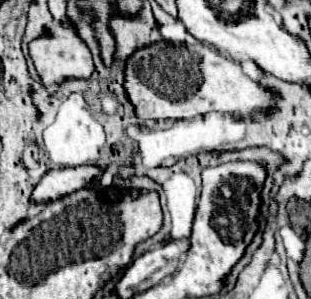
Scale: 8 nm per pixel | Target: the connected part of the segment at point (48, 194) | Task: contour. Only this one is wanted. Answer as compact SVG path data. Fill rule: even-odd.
M81 165L81 167L65 167L65 169L51 169L45 173L45 177L37 183L31 199L37 203L55 201L59 197L65 197L69 193L75 193L77 189L87 187L97 173L103 169L97 165Z

